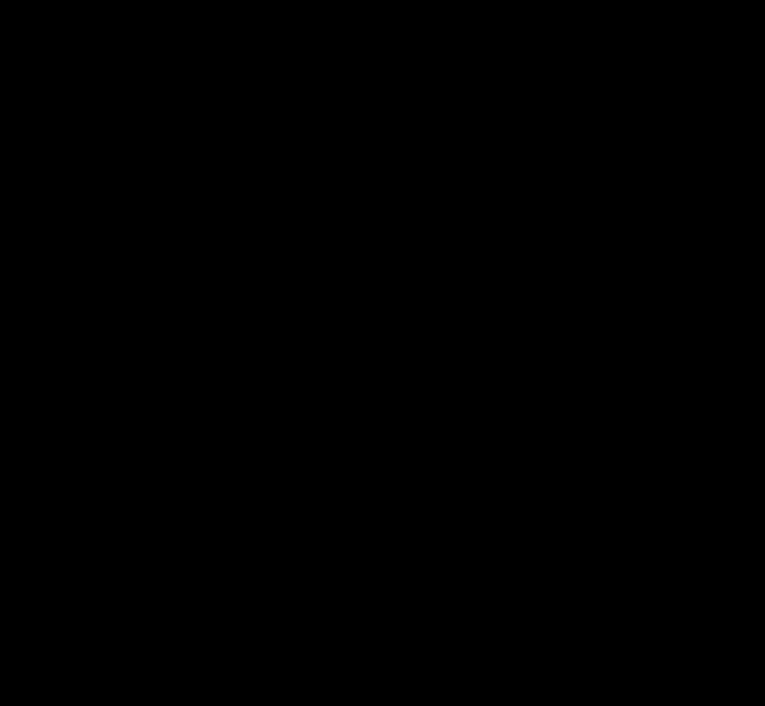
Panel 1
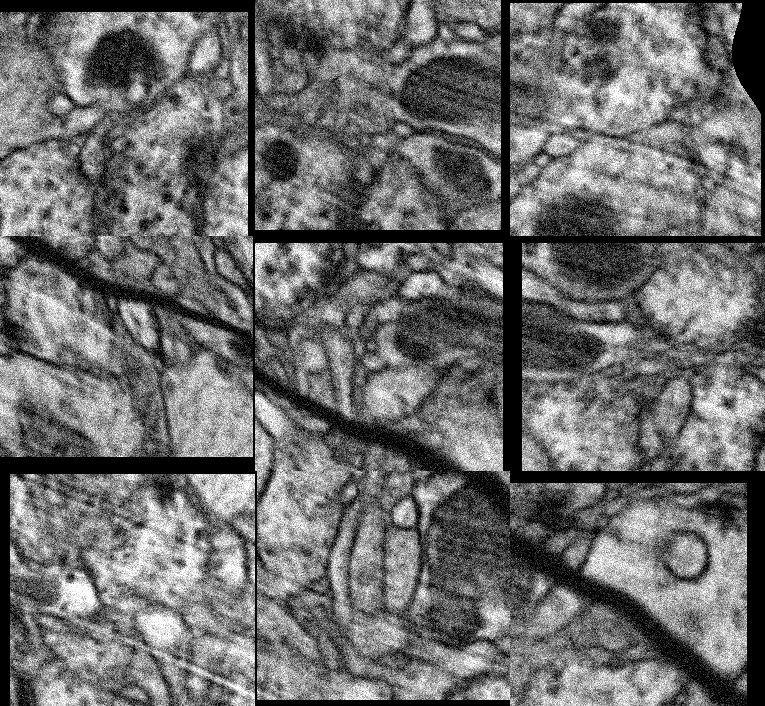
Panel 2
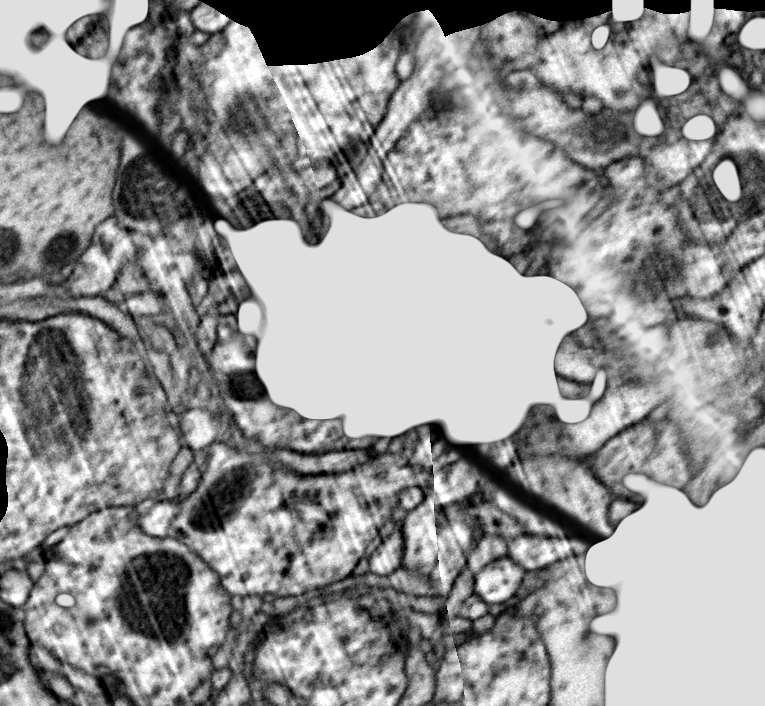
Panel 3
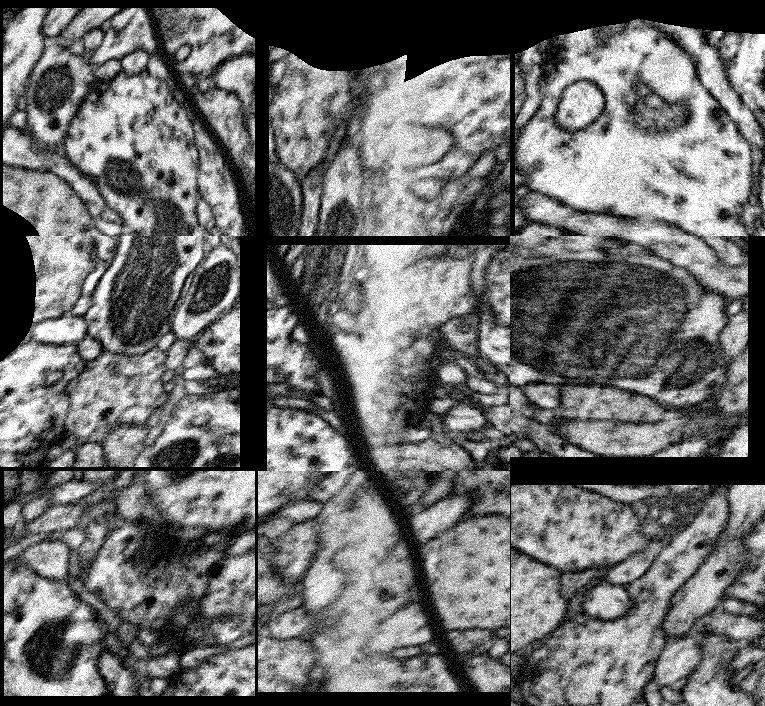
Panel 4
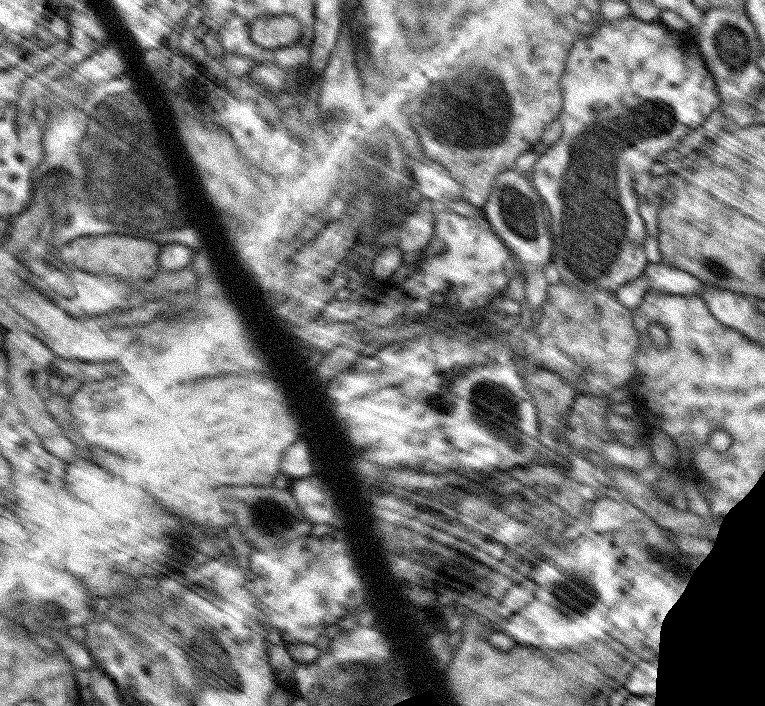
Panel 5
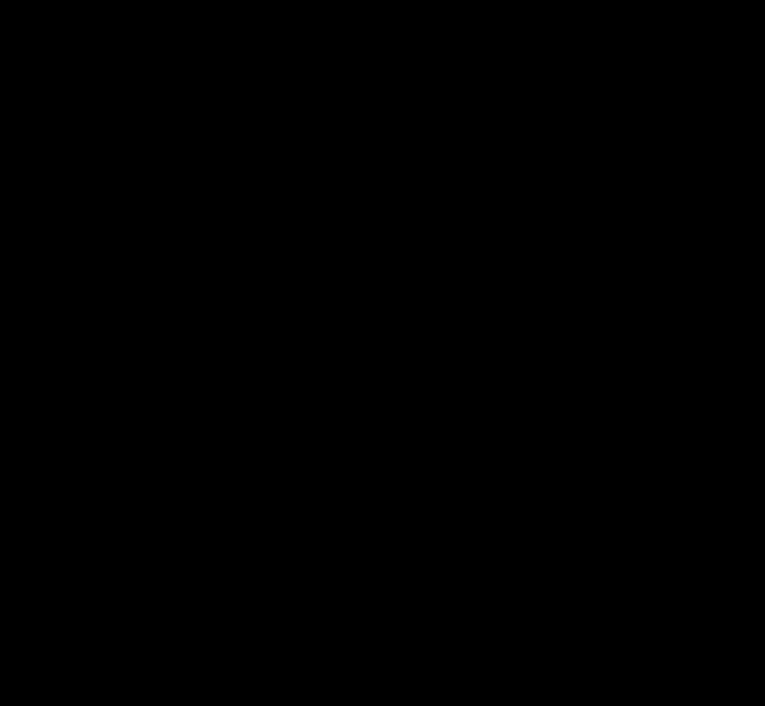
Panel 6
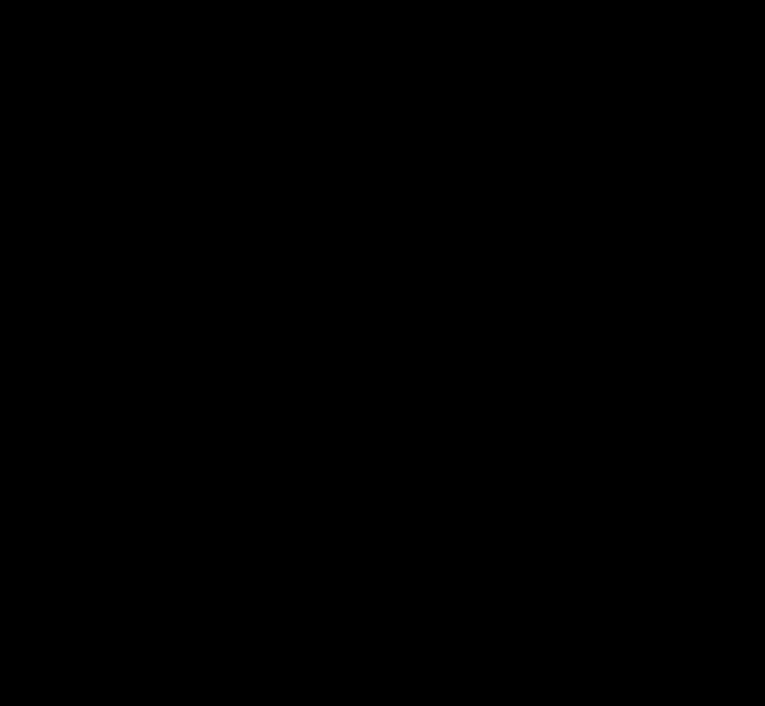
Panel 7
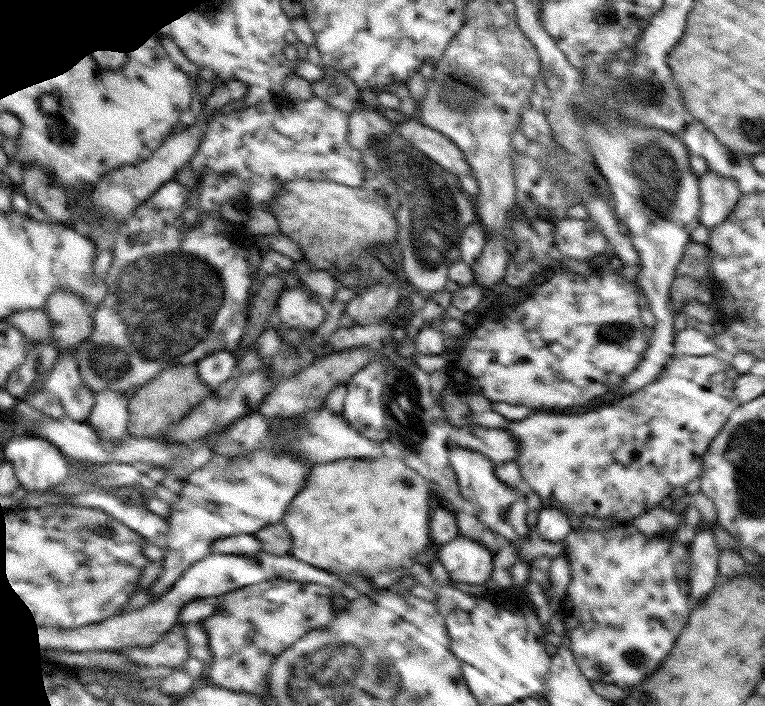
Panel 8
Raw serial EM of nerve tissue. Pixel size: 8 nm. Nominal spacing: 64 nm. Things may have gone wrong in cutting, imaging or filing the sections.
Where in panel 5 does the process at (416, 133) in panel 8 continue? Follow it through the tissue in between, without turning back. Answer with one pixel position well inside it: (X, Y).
(436, 185)

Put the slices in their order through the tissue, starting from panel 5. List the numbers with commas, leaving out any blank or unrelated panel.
5, 4, 2, 8, 3

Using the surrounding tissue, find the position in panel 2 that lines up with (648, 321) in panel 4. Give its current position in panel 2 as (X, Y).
(494, 579)

